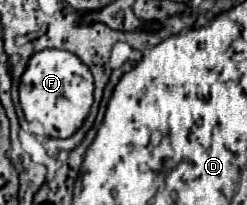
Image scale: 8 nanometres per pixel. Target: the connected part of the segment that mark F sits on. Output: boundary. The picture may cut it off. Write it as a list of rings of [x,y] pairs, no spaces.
[[[46,48],[34,54],[20,78],[20,106],[26,120],[38,120],[52,138],[68,138],[82,126],[94,102],[92,92],[94,82],[88,66],[76,54],[58,48]]]

